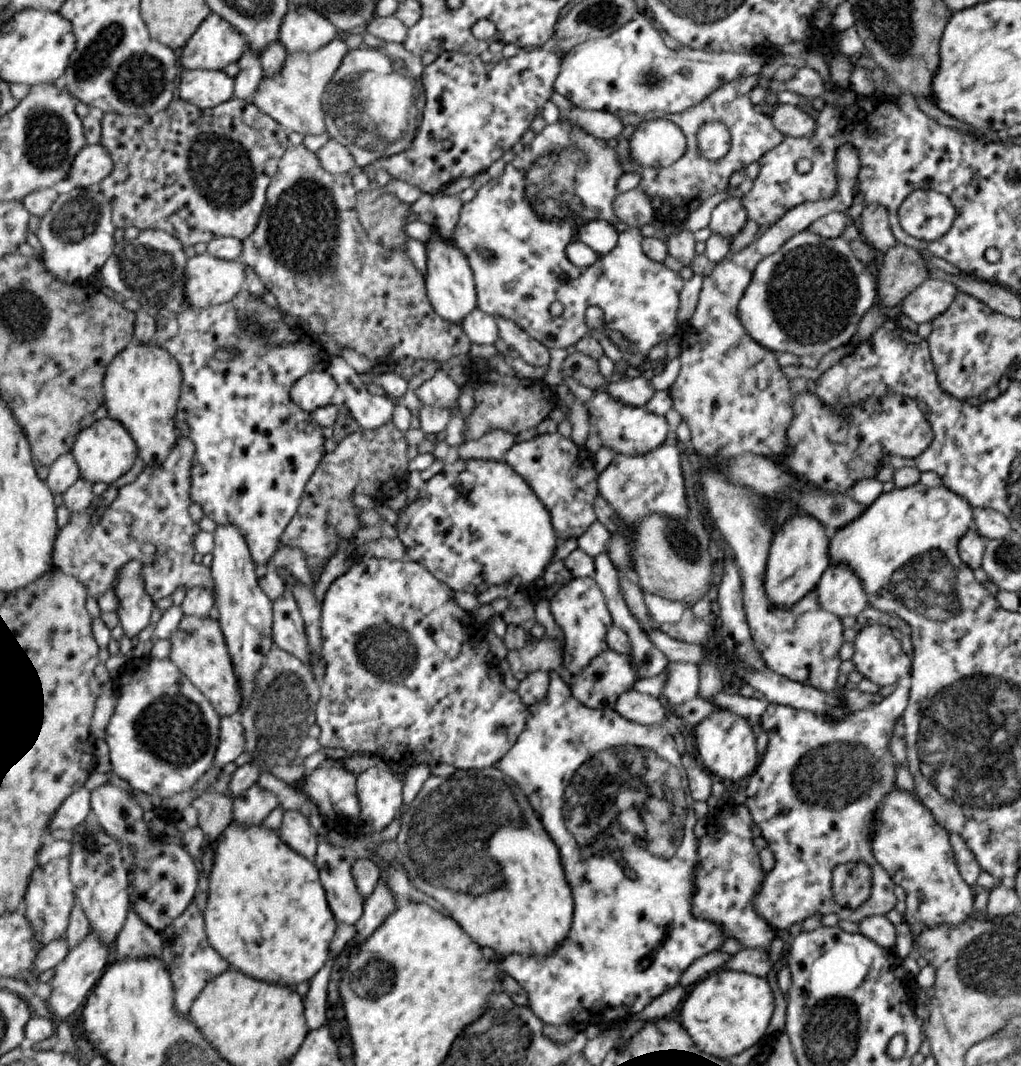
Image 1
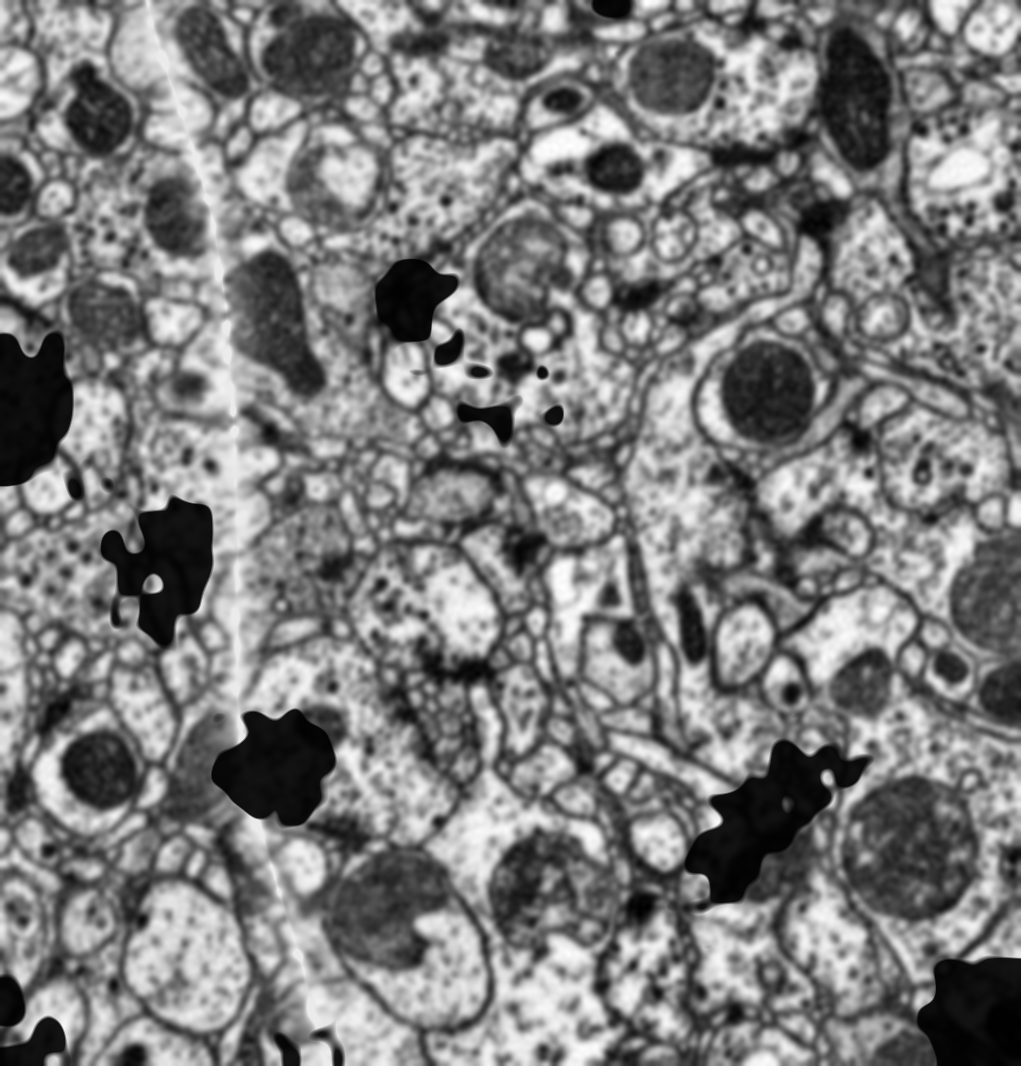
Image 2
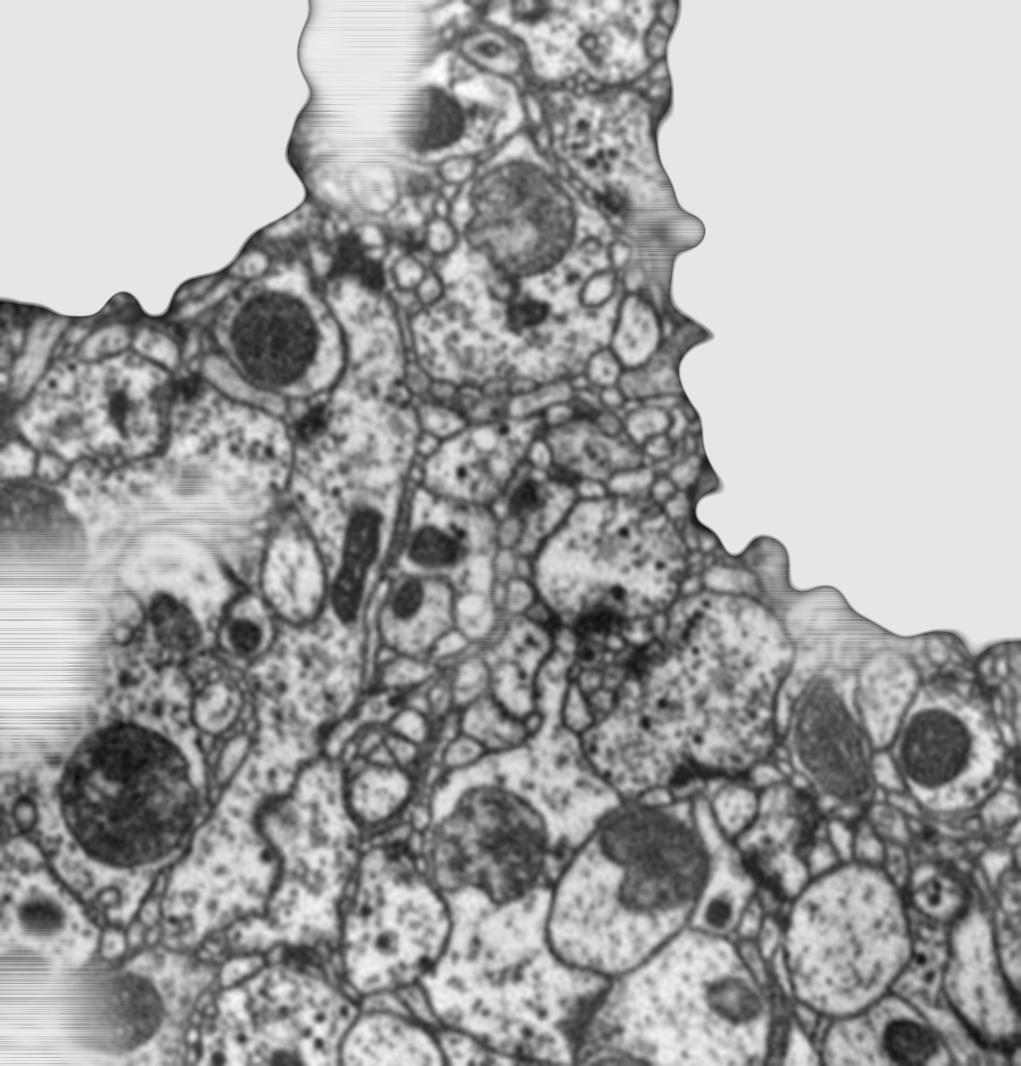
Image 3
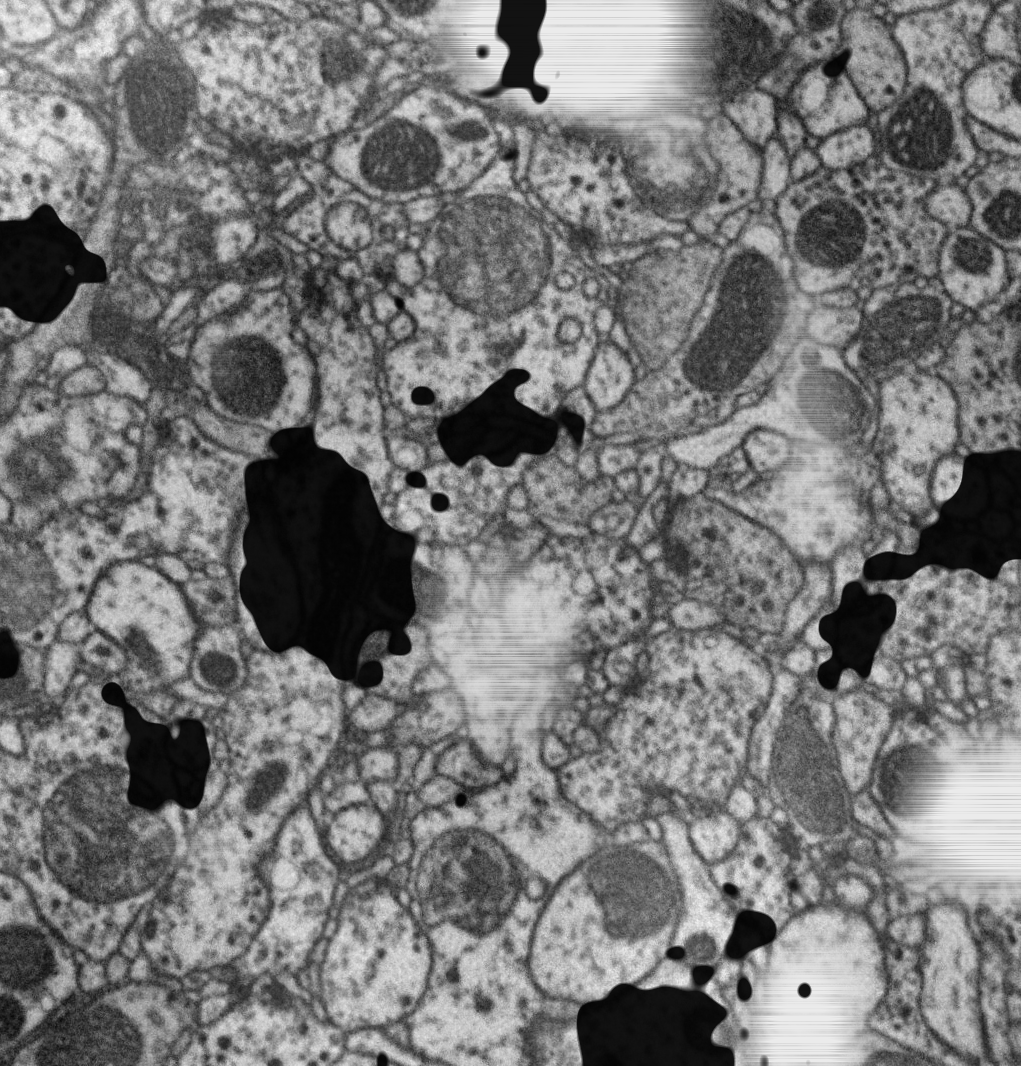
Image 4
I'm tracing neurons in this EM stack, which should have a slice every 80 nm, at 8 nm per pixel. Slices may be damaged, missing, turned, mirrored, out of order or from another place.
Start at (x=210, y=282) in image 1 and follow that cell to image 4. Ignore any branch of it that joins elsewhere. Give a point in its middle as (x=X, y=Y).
(x=835, y=327)

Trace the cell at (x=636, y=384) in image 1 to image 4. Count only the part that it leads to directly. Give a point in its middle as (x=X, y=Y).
(x=407, y=453)

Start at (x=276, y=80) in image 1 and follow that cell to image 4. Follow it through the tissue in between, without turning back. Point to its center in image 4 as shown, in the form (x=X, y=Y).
(x=740, y=165)

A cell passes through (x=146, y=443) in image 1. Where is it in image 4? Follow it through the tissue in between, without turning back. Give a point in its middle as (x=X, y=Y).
(x=918, y=417)

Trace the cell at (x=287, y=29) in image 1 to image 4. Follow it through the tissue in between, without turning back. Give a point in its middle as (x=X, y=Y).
(x=756, y=112)

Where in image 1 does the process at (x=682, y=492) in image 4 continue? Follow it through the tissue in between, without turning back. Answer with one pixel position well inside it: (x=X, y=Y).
(x=370, y=412)

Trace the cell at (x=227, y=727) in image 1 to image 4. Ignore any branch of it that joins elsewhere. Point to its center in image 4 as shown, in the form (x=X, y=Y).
(x=865, y=810)

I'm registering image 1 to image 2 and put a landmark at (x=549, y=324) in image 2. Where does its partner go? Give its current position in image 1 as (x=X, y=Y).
(x=595, y=237)

